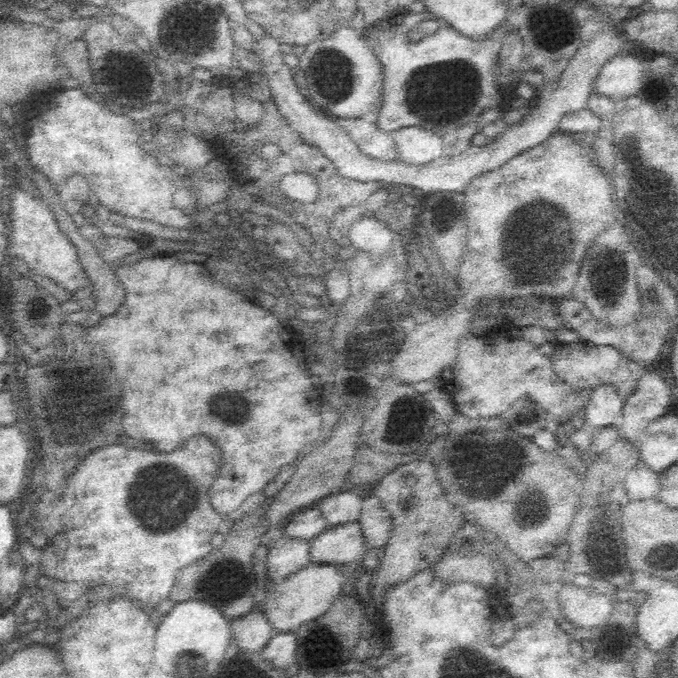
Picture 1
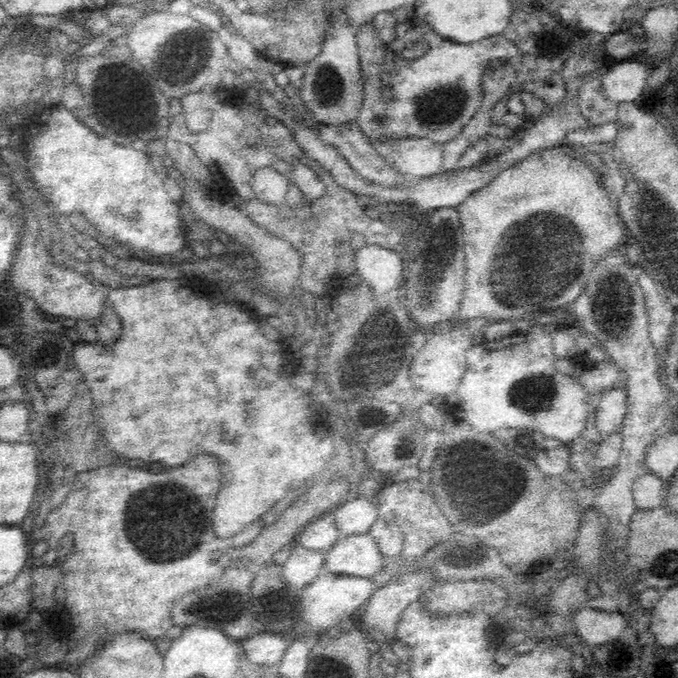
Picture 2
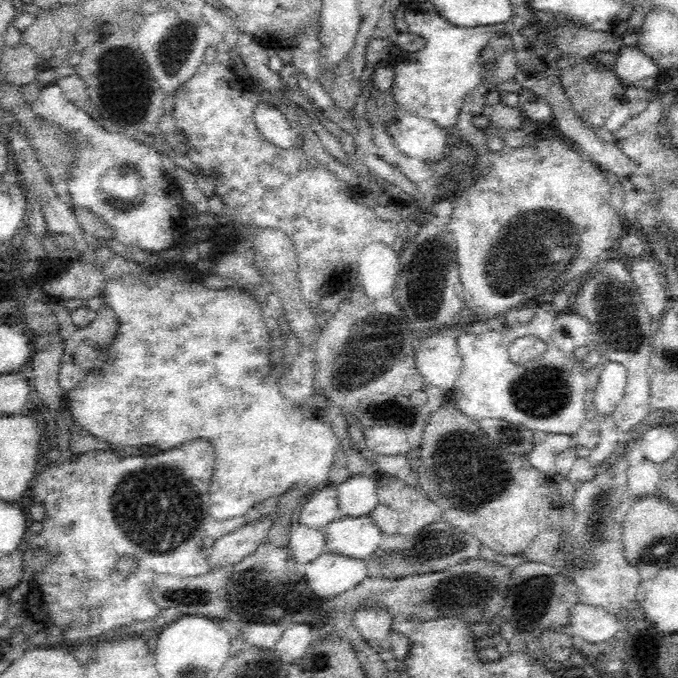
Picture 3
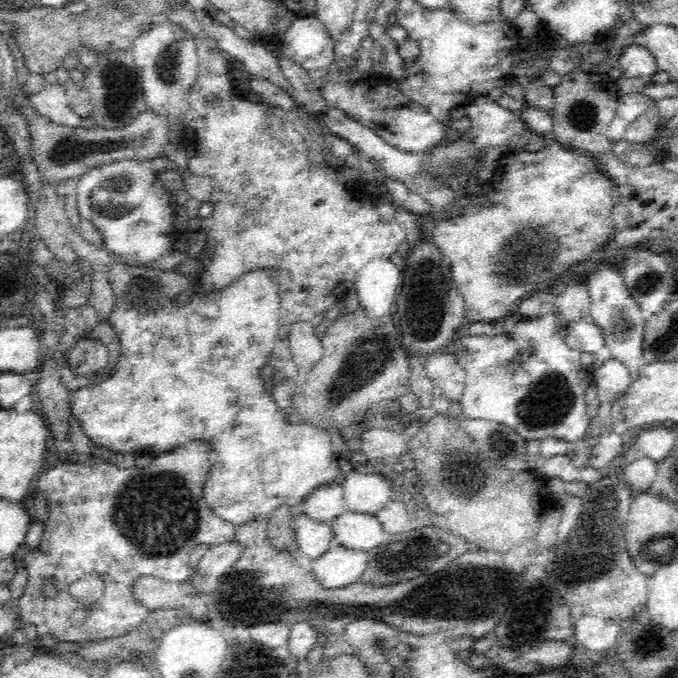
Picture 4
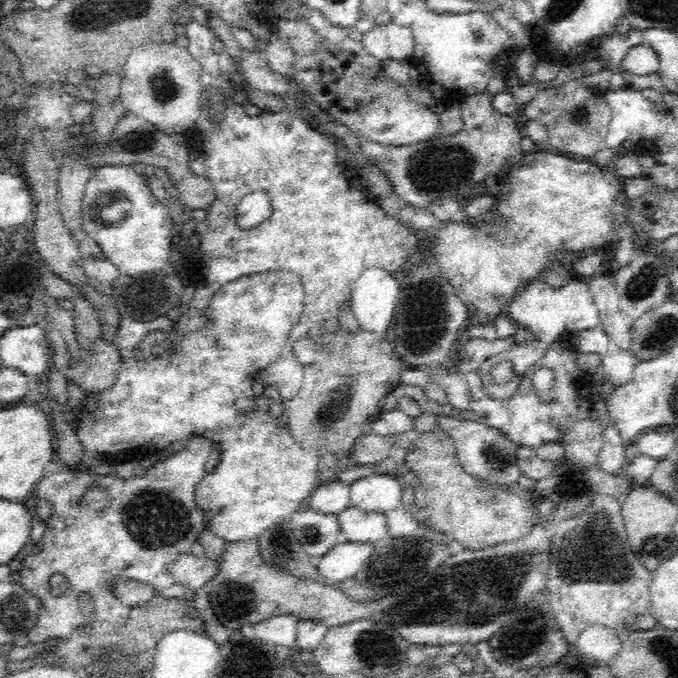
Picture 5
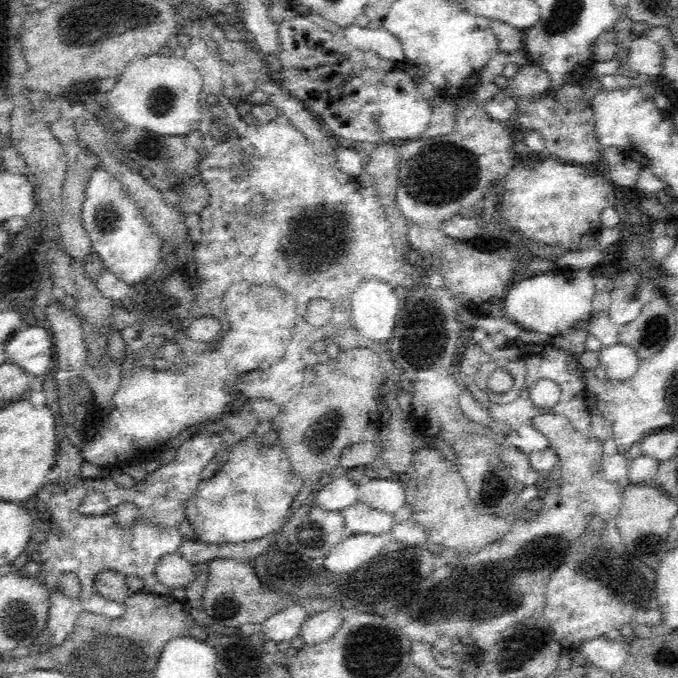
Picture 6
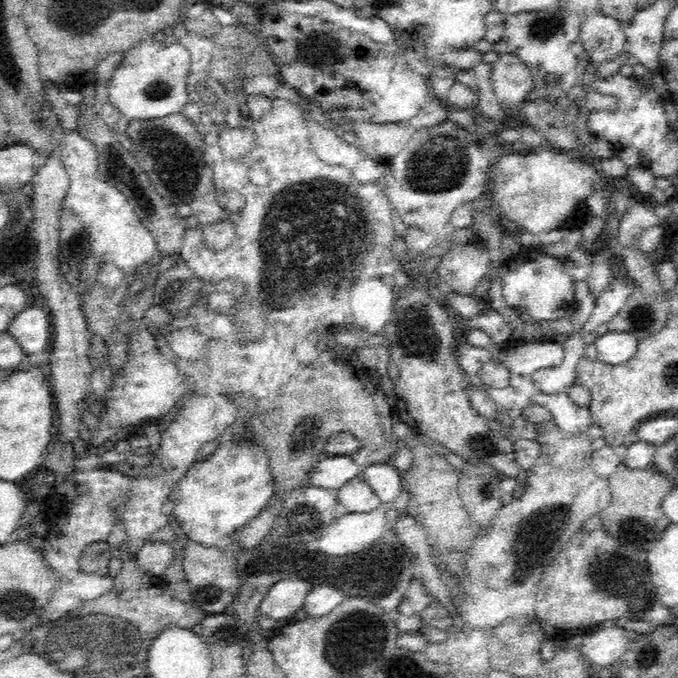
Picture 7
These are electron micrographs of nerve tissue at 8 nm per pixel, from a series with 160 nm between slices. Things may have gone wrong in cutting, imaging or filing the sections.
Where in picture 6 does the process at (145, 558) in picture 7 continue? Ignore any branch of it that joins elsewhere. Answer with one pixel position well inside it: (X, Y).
(173, 570)

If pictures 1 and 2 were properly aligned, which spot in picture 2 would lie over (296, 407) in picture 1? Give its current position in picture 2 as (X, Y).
(300, 423)

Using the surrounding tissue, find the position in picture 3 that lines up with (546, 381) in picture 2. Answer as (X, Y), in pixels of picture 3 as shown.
(542, 369)

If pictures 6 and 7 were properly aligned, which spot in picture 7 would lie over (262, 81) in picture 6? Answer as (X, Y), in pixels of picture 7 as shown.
(260, 62)

